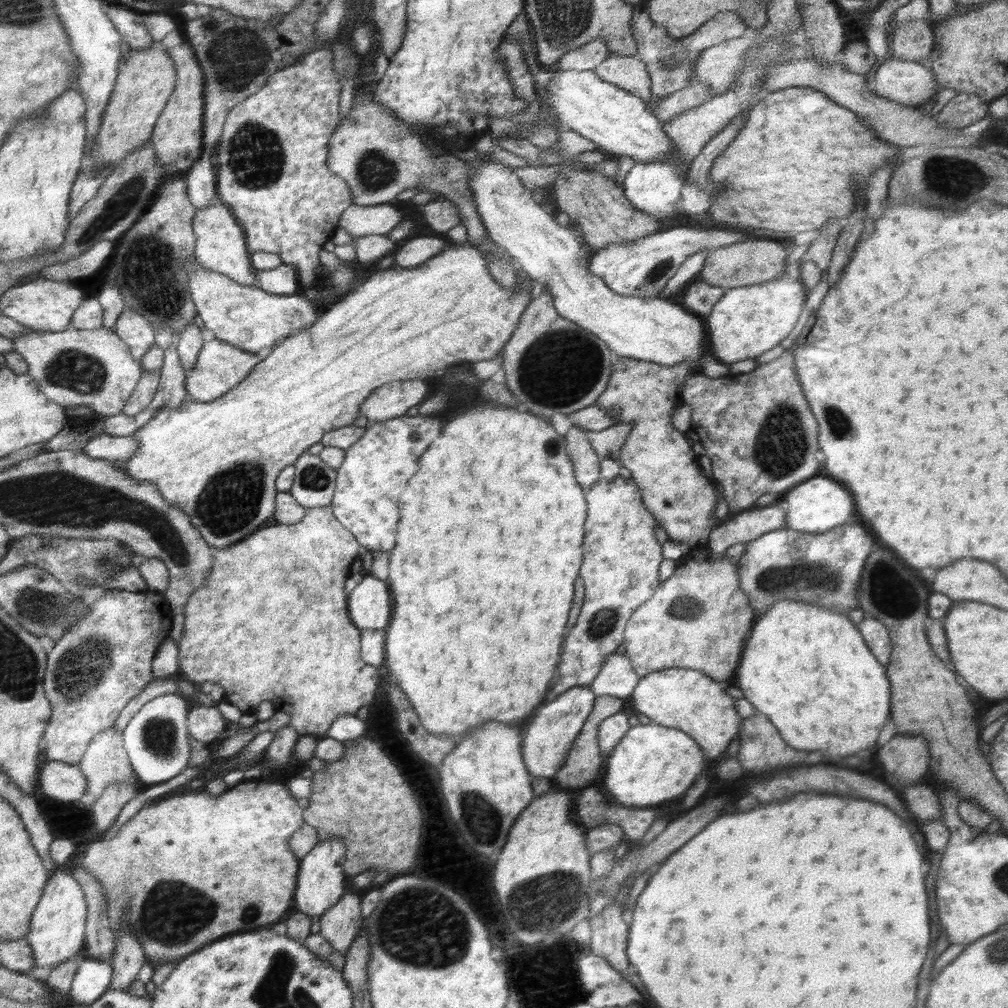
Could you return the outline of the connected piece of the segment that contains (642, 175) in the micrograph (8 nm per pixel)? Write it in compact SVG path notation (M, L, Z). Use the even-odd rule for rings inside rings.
M674 159L668 161L652 161L651 163L635 163L626 173L623 180L623 191L634 208L649 215L674 216L679 212L677 204L683 187L683 172Z

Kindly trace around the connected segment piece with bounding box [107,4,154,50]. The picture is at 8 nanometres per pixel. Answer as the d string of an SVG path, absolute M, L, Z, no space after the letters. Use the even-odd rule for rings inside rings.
M113 4L108 6L107 14L115 22L116 28L123 34L124 41L128 42L131 49L146 50L154 42L148 33L146 17L143 14Z

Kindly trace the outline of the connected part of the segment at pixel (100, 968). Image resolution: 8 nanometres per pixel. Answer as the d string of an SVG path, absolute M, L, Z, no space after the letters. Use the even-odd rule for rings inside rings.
M82 957L72 980L69 1000L74 1005L90 1006L110 990L111 979L110 961L100 962L100 960Z

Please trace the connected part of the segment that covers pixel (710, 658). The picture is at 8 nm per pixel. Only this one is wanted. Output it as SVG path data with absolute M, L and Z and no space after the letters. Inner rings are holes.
M700 546L696 549L692 549L689 554L690 557L684 560L684 564L677 566L674 573L667 580L660 582L656 587L656 590L653 592L653 595L644 604L642 604L640 608L637 608L637 612L627 622L627 627L623 632L623 644L626 649L625 655L631 660L632 666L639 677L646 676L647 674L658 670L664 670L666 668L680 667L701 670L716 681L727 681L734 670L739 667L745 640L748 638L752 625L755 623L755 618L758 616L754 613L751 605L748 604L748 596L741 591L736 560L731 560L729 557L726 557L725 554L723 554L723 557L713 560L708 546Z

